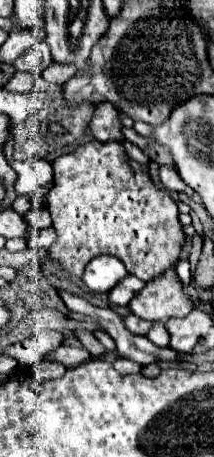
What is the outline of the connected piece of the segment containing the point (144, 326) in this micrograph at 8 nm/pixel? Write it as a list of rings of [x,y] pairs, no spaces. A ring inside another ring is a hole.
[[[136,315],[124,317],[124,323],[126,323],[126,327],[128,327],[132,333],[136,333],[136,335],[146,335],[146,333],[150,331],[150,327],[154,325],[154,321],[144,321],[144,319],[136,317]]]

